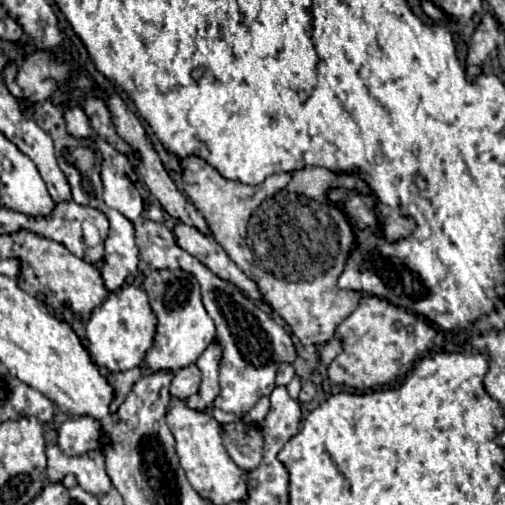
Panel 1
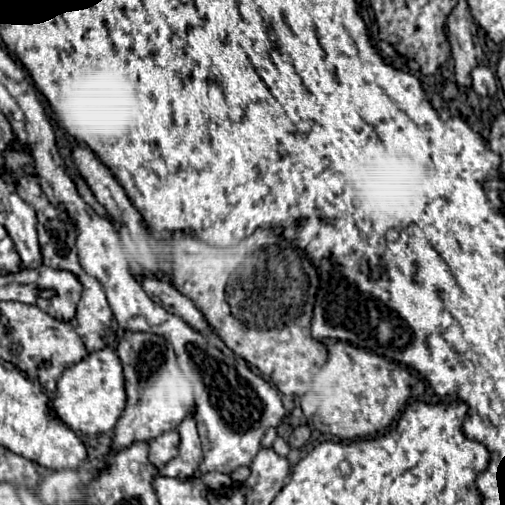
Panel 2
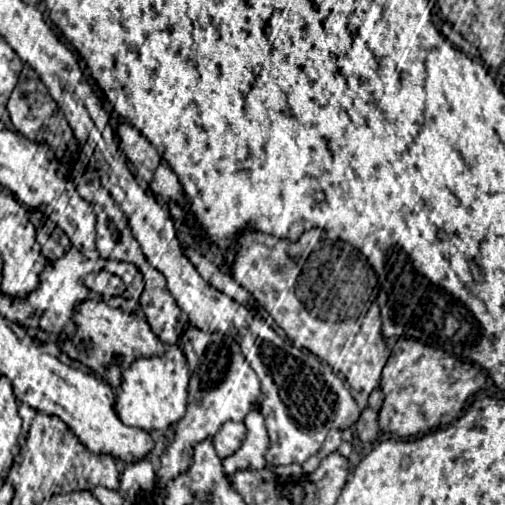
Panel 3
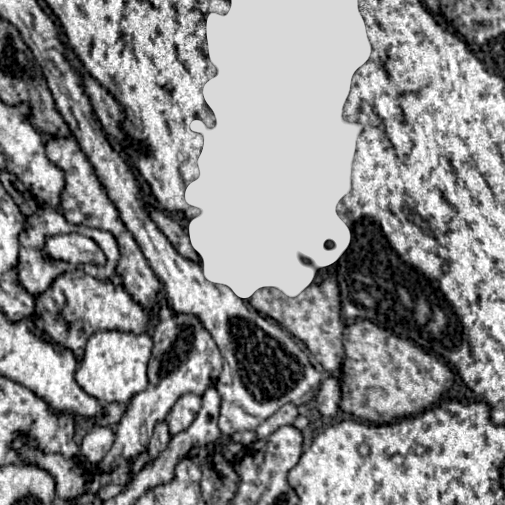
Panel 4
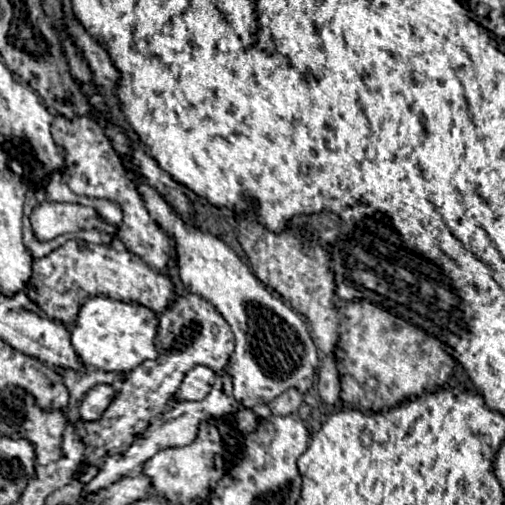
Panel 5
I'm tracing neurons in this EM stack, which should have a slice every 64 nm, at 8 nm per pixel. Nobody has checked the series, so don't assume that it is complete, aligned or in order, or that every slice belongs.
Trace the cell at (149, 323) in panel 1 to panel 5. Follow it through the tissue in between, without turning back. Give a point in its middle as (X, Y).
(116, 336)

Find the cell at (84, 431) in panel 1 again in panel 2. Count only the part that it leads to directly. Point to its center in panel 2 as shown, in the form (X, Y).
(62, 488)

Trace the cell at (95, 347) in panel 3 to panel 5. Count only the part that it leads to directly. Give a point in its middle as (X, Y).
(61, 283)

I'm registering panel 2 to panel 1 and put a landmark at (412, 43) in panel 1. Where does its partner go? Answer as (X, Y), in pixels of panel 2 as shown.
(380, 95)

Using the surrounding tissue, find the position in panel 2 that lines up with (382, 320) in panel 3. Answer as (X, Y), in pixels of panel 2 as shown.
(310, 323)

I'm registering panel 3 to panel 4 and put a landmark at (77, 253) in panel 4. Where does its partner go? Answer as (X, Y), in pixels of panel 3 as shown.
(101, 286)

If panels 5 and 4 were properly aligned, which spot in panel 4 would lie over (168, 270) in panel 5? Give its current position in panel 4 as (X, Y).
(159, 300)

